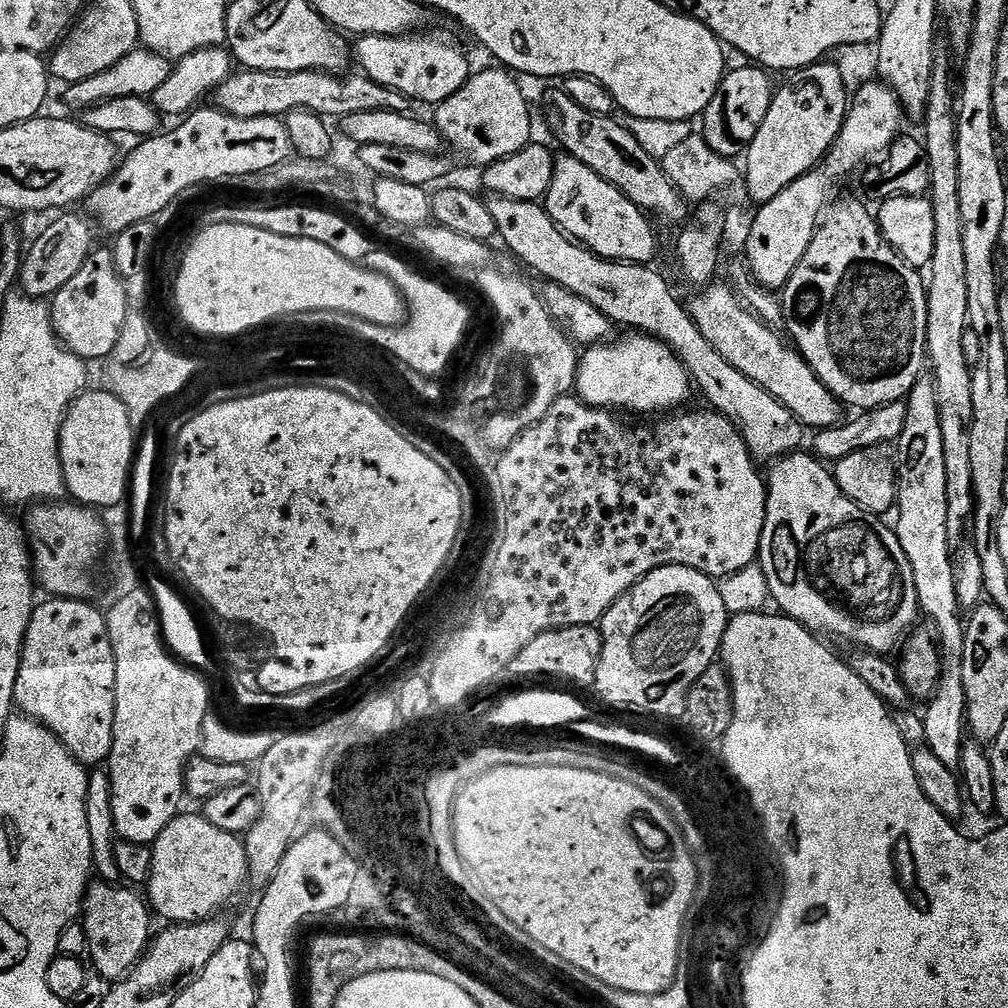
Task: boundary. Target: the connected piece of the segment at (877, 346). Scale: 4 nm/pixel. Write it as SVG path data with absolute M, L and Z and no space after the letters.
M856 200L838 204L823 217L802 262L798 262L782 289L787 335L790 340L792 335L791 343L796 351L841 405L848 407L849 404L855 410L881 408L895 400L904 400L925 371L928 354L926 284L921 273L911 268L884 239L877 217L868 213L866 205Z

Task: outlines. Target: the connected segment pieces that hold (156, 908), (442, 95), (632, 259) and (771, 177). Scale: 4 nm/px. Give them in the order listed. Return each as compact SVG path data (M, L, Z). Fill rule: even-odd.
M177 814L162 830L162 834L151 845L152 869L146 885L146 900L151 911L164 922L177 924L196 924L199 920L210 920L217 915L219 908L224 908L240 892L248 875L248 850L243 839L237 833L218 830L218 826L210 826L210 822L202 814L184 816Z
M361 36L354 44L354 60L365 76L387 88L406 94L413 102L435 106L450 98L469 78L470 67L464 52L440 36Z
M561 155L556 162L554 178L550 182L550 190L546 197L546 207L556 227L575 243L585 247L603 260L614 260L621 264L651 265L656 256L656 232L652 229L653 221L626 194L622 194L608 180L604 180L590 166L583 164L578 157Z
M835 63L812 64L791 73L785 80L788 81L781 88L779 85L775 89L770 110L766 110L766 118L762 118L762 126L758 126L758 134L754 134L754 142L748 147L744 168L742 164L742 184L748 187L748 196L756 206L770 202L770 198L782 194L790 182L802 178L821 163L848 119L850 93Z

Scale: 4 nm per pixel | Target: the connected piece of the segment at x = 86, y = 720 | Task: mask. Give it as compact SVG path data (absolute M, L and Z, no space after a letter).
M87 599L45 601L33 607L20 651L15 707L50 729L80 764L103 765L112 753L116 713L116 655L105 613Z

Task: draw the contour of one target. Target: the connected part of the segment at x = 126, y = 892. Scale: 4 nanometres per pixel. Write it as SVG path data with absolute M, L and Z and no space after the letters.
M96 878L89 883L84 893L82 923L86 930L87 955L92 956L95 975L109 982L123 980L131 972L154 936L153 913L145 897L136 892L139 891Z

